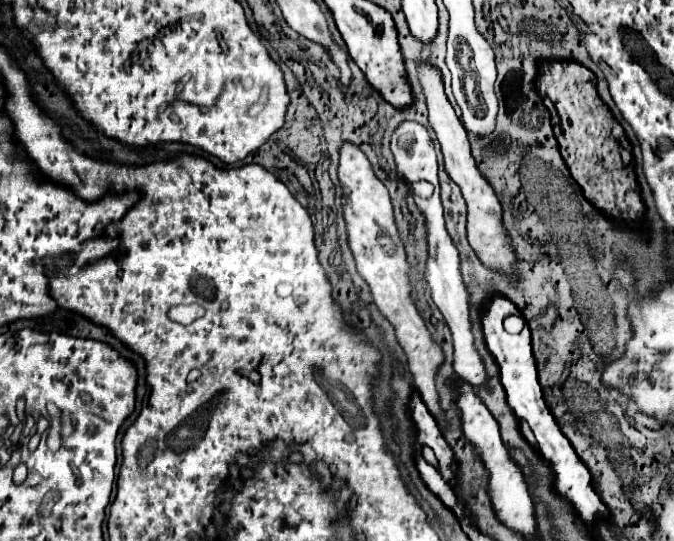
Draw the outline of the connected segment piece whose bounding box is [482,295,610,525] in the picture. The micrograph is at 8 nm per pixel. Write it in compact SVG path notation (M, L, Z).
M494 297L494 301L490 301L484 309L484 337L486 337L486 345L492 351L492 355L496 357L498 365L500 365L500 373L502 373L502 385L508 393L508 403L514 409L516 417L520 421L524 421L534 439L536 439L536 447L540 451L540 455L552 465L552 469L556 471L556 491L568 499L574 509L576 515L586 523L592 525L598 517L600 519L610 519L610 511L608 507L602 503L602 499L598 497L598 493L592 487L592 475L588 471L588 467L578 459L578 455L574 453L570 441L562 435L552 411L548 411L548 405L542 403L542 387L538 383L538 375L536 375L536 363L532 357L532 347L530 347L530 329L528 325L524 325L524 329L518 335L510 335L506 333L502 321L508 315L520 315L520 311L516 309L516 305L512 305L506 297Z

